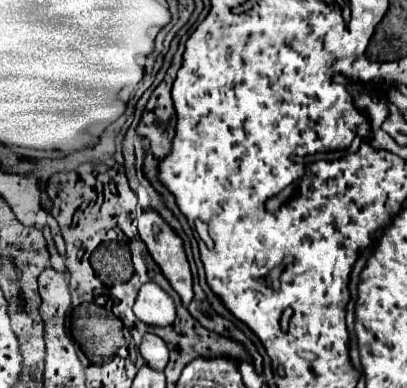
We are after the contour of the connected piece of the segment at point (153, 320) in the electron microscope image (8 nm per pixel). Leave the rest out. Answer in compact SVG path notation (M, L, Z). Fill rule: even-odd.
M145 283L137 293L133 313L145 325L167 327L175 321L175 303L157 283Z

